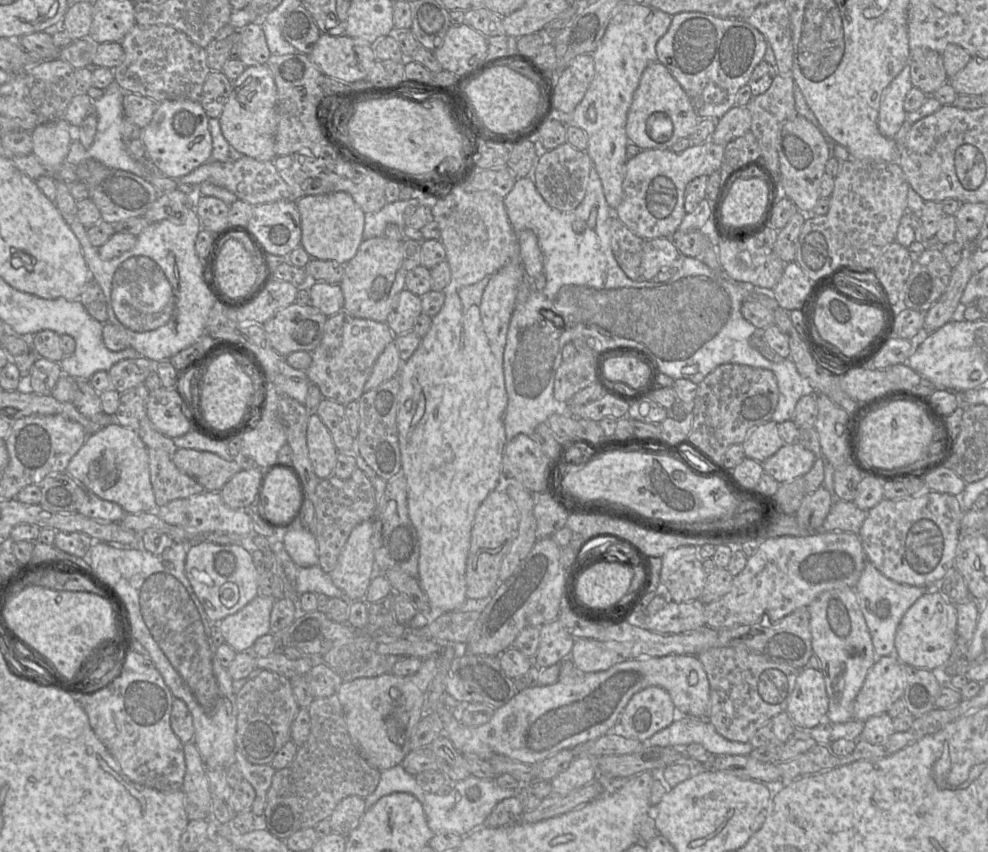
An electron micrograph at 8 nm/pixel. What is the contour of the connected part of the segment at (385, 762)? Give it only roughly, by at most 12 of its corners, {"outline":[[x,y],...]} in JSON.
{"outline":[[436,656],[410,676],[342,682],[349,736],[379,771],[400,765]]}

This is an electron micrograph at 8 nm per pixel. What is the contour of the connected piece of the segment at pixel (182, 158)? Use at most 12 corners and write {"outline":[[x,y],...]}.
{"outline":[[199,101],[158,103],[142,129],[148,159],[179,179],[209,161]]}

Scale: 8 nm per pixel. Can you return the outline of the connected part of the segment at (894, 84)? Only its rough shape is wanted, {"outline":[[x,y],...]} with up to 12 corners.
{"outline":[[907,64],[881,95],[878,128],[893,139],[906,120]]}

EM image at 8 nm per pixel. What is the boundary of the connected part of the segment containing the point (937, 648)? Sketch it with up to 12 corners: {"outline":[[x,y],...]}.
{"outline":[[929,589],[906,611],[895,656],[939,671],[957,644],[957,609]]}

